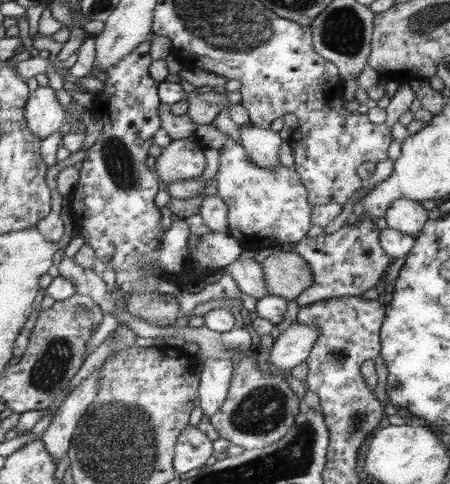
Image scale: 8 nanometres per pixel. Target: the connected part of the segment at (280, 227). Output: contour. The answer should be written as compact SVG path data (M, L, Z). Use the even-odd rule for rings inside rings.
M228 136L228 141L219 150L219 169L213 181L212 192L222 199L229 208L227 216L230 236L242 242L243 249L259 251L269 247L282 246L285 243L298 243L307 238L312 227L313 207L308 201L307 187L303 184L299 173L279 164L273 170L259 168L247 155L242 144Z

